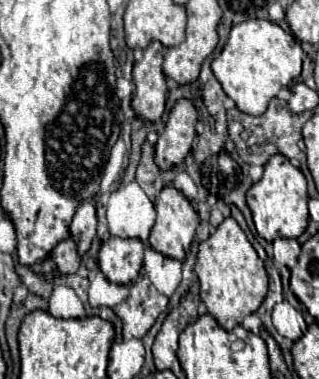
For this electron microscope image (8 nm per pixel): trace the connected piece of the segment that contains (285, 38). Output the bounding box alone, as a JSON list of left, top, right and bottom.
[212,20,302,116]

